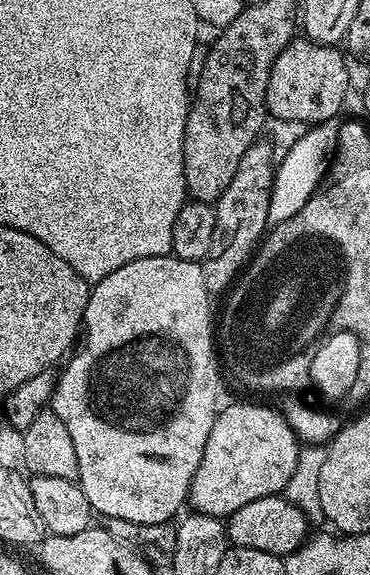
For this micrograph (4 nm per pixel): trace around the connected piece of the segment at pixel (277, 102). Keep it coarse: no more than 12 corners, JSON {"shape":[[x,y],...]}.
{"shape":[[296,37],[273,60],[267,113],[314,124],[347,98],[342,49]]}

